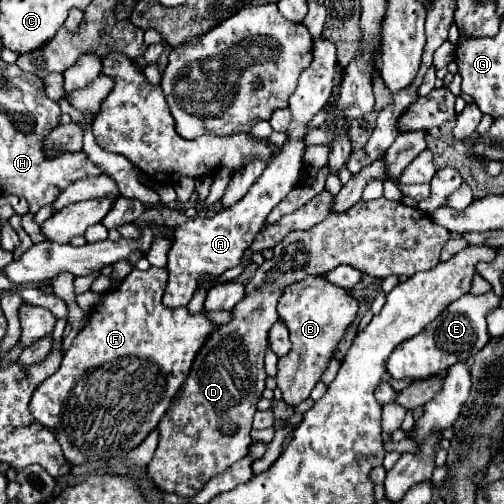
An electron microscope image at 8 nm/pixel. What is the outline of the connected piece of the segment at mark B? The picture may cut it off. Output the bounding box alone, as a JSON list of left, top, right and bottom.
[276,276,358,408]

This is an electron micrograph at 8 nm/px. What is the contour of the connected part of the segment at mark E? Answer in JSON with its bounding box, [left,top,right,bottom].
[388,290,500,380]

